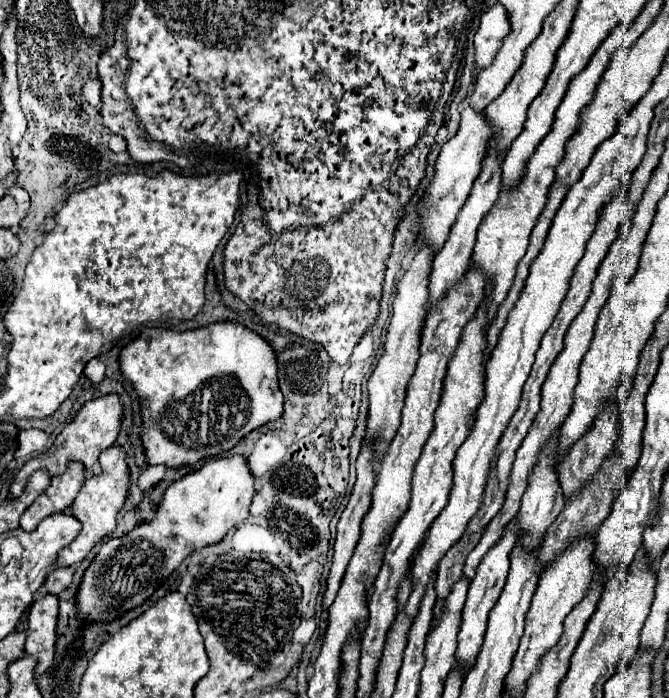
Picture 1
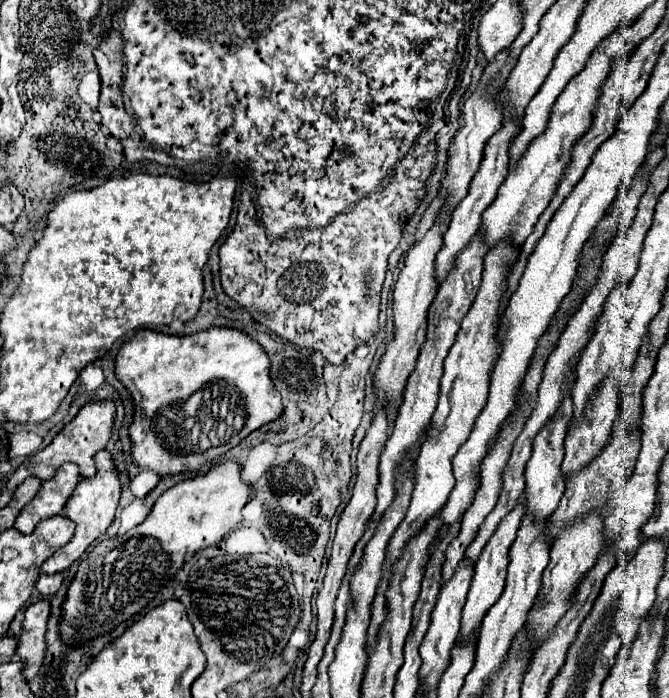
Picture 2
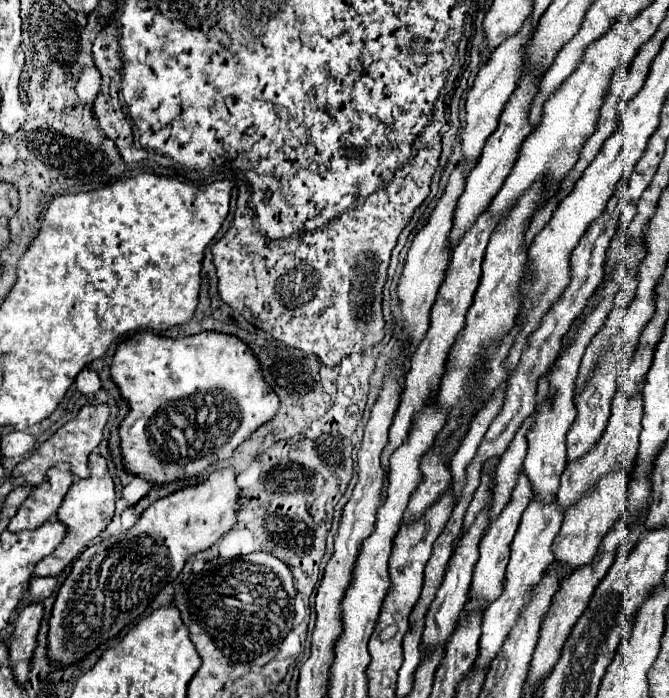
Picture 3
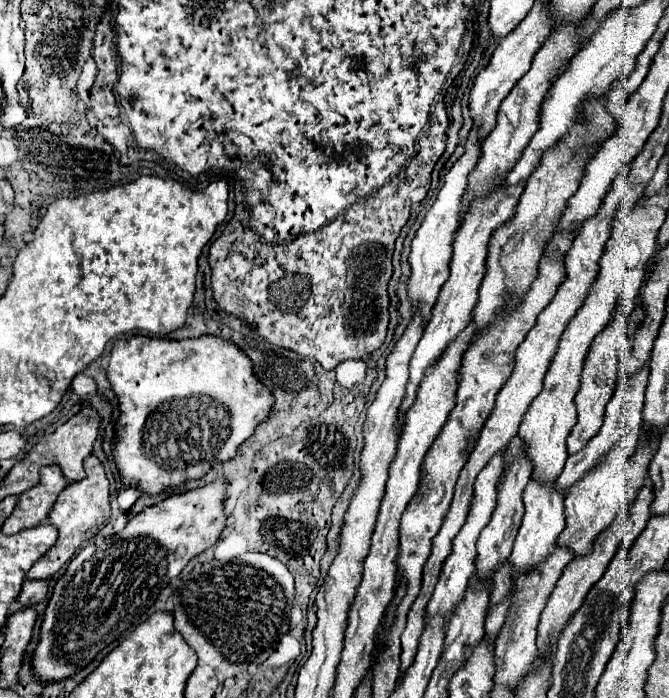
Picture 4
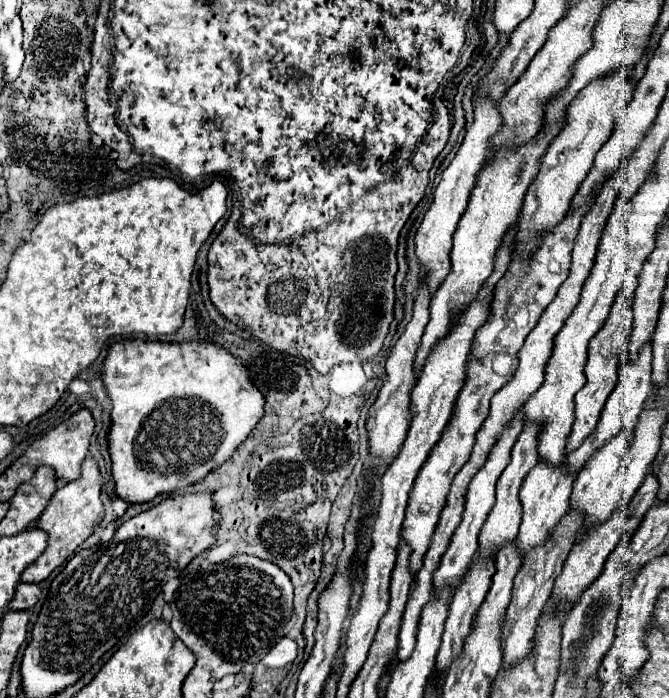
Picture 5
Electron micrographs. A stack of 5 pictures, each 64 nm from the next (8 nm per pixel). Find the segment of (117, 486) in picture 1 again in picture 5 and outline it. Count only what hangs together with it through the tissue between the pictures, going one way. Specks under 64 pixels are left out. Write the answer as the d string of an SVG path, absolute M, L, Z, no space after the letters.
M88 456L82 464L82 476L56 490L48 508L44 510L44 514L40 516L40 520L36 524L40 530L46 530L50 534L48 548L44 550L44 554L34 564L30 564L24 570L24 576L20 576L22 582L42 582L42 580L46 580L56 568L60 568L64 562L68 562L70 556L78 550L78 546L94 532L94 528L104 518L104 504L102 504L102 498L100 498L102 496L102 484L104 484L104 478L100 474L98 462L92 456Z

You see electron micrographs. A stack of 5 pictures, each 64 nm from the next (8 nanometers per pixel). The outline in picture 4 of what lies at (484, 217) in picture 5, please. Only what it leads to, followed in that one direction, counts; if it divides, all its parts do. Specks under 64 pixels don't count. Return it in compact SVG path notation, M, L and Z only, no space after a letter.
M498 188L488 198L474 202L470 206L470 212L464 216L462 226L458 228L456 238L454 238L450 278L440 288L440 296L438 296L438 300L432 308L432 318L430 318L428 326L424 328L422 340L418 342L418 346L412 354L412 360L410 360L410 380L408 380L406 396L402 400L402 406L400 406L400 412L398 412L398 422L396 422L398 432L404 428L406 412L416 402L416 394L420 390L420 384L424 380L426 370L432 368L442 358L442 354L446 352L450 342L454 342L458 338L458 334L468 326L468 312L472 312L472 304L476 304L476 292L478 292L480 280L484 278L484 256L488 256L486 254L488 252L488 240L490 240L492 232L500 224L504 224L504 220L508 220L508 216L512 216L512 208L516 208L516 200L520 198L522 190L524 188L512 188L512 192L508 192L508 196L500 196L500 188Z

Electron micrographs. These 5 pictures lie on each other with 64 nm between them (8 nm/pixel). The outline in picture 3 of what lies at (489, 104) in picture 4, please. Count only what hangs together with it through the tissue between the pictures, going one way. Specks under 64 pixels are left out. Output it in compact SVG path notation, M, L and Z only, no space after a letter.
M528 20L522 32L518 32L516 36L512 36L512 40L506 40L504 44L500 44L500 48L496 48L496 52L492 52L488 64L478 72L474 86L466 96L466 126L464 132L460 134L462 158L458 162L458 166L464 168L464 176L468 176L476 168L486 138L498 128L498 118L504 110L504 104L508 102L510 94L516 90L516 72L520 72L520 52L524 52L524 44L520 44L520 36L524 36L524 32L528 32Z

